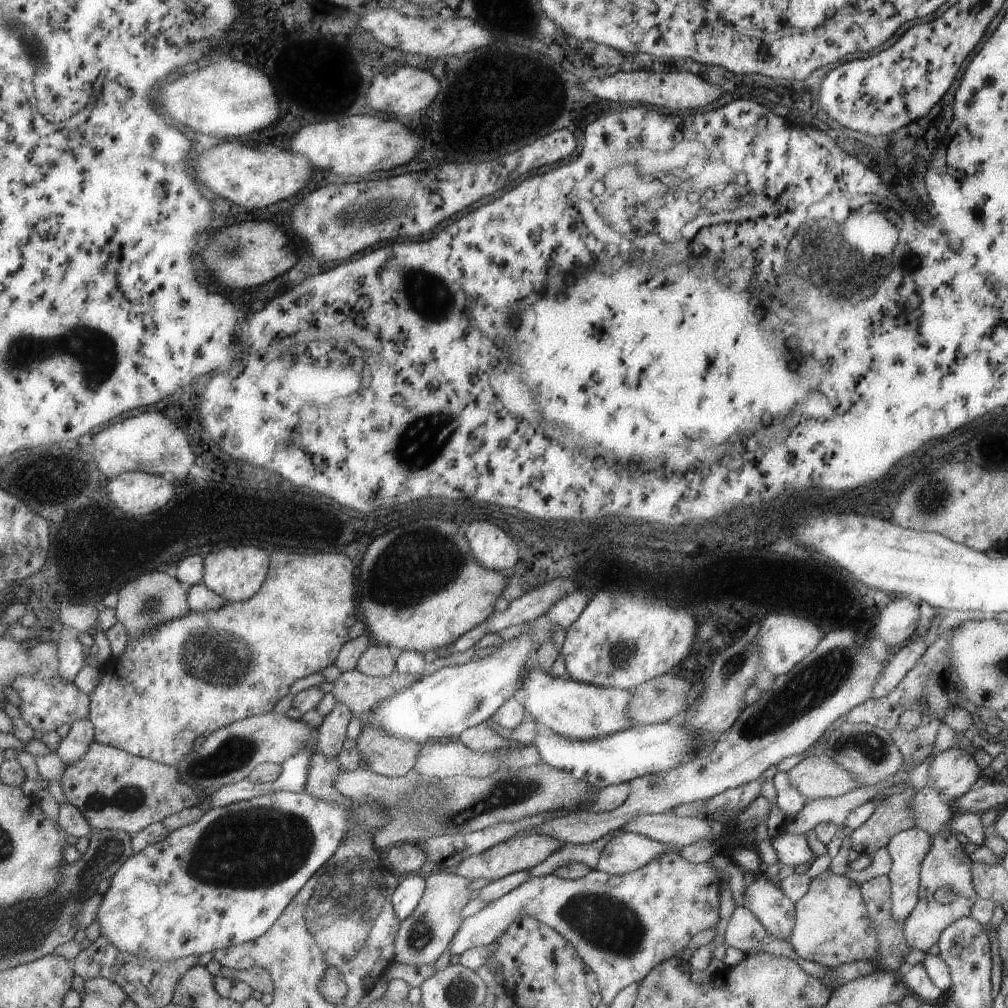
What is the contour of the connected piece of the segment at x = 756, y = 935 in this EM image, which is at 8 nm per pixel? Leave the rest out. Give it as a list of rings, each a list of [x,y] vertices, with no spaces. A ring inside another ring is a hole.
[[[741,905],[732,911],[725,931],[725,945],[732,946],[745,953],[767,936],[765,927],[755,915]]]

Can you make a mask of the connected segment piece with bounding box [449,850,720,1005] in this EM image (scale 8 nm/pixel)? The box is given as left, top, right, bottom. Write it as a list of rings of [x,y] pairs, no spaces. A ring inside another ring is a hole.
[[[667,850],[666,853],[661,853],[658,857],[649,860],[649,862],[646,862],[641,868],[626,872],[624,875],[610,875],[603,871],[598,871],[597,869],[591,869],[587,874],[576,879],[564,879],[553,873],[540,877],[531,877],[517,888],[507,892],[506,895],[493,899],[480,912],[465,917],[449,943],[449,952],[451,955],[460,955],[463,951],[470,949],[471,947],[489,945],[490,942],[493,939],[496,939],[498,934],[501,934],[515,919],[518,919],[523,915],[532,916],[540,923],[545,923],[553,930],[556,930],[565,940],[567,940],[568,943],[572,944],[572,947],[577,951],[579,958],[595,973],[601,1003],[608,1005],[619,990],[625,988],[628,984],[638,983],[656,964],[663,962],[665,959],[677,959],[681,952],[688,946],[691,937],[694,934],[708,928],[715,930],[717,922],[719,922],[719,885],[719,877],[715,874],[709,861],[693,864],[687,862],[684,858],[681,858],[677,852],[669,850]]]

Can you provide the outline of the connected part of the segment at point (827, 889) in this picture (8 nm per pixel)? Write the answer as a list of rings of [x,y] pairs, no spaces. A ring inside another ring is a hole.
[[[826,869],[810,879],[805,894],[794,902],[794,909],[794,925],[788,941],[799,958],[817,962],[825,969],[858,960],[875,962],[878,955],[876,934],[857,882]]]

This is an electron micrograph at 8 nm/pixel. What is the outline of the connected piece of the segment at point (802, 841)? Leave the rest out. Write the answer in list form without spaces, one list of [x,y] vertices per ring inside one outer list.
[[[780,830],[770,839],[770,845],[777,855],[778,862],[789,864],[793,868],[814,856],[807,844],[806,833],[795,834]]]

